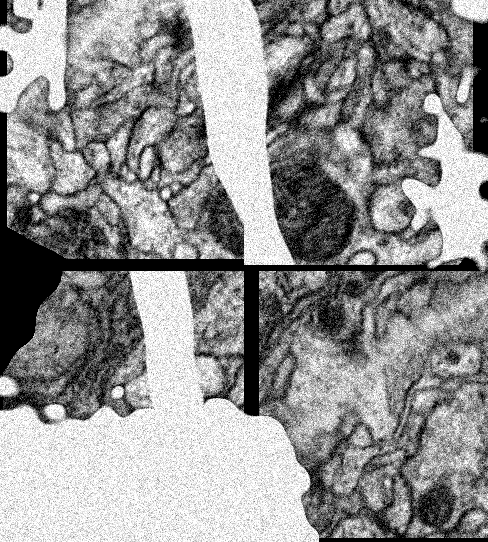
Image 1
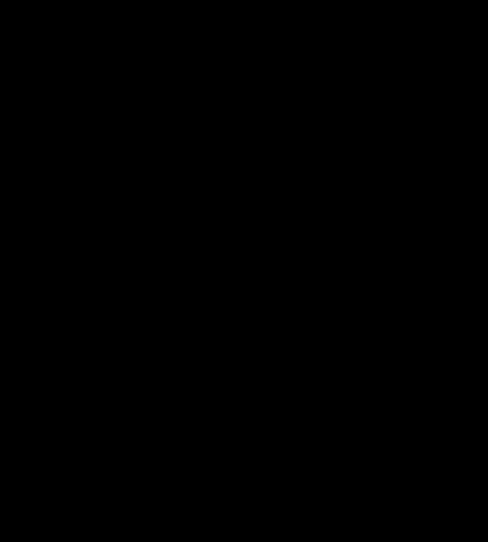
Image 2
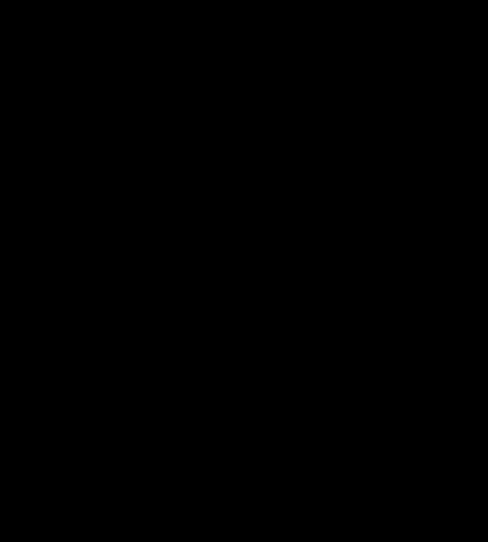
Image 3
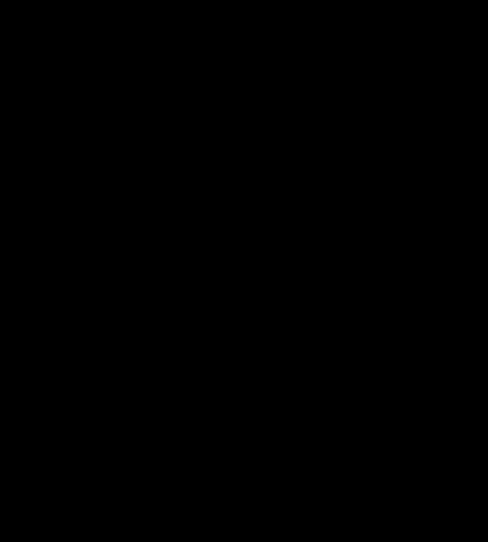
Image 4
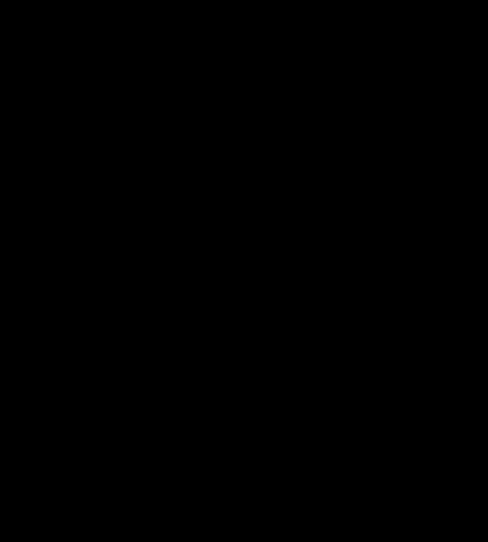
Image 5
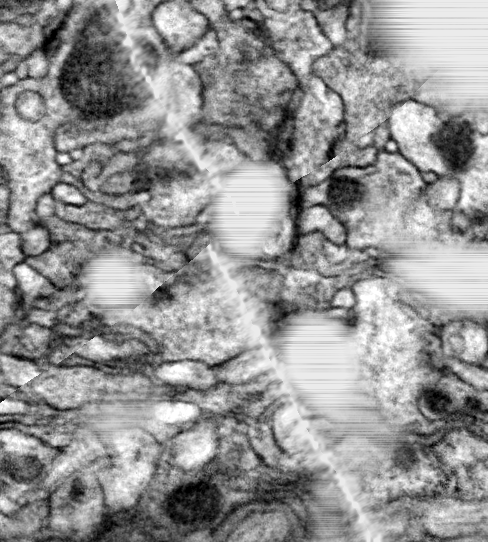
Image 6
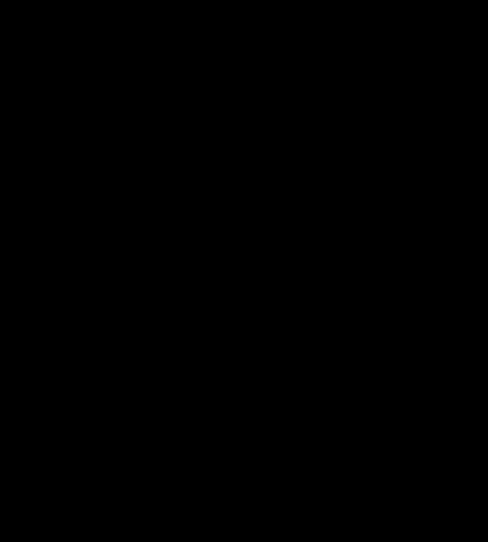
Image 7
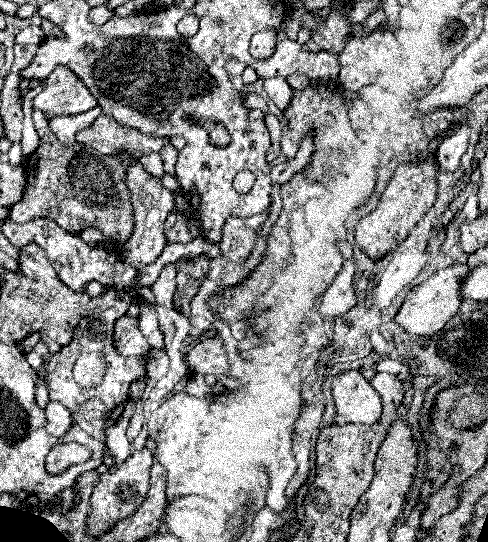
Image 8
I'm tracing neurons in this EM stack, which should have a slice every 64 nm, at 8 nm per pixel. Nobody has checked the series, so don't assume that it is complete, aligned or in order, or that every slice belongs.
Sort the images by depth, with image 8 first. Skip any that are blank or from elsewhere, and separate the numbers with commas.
8, 6, 1

